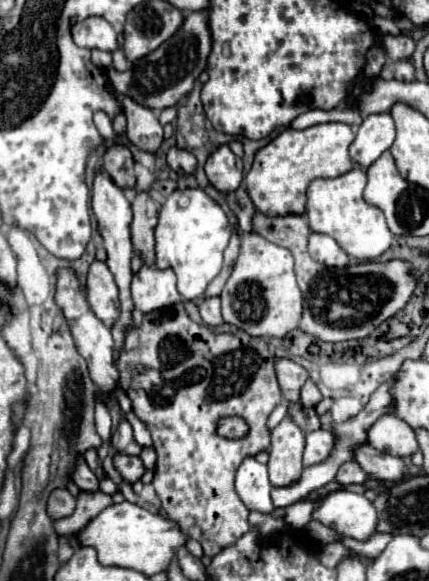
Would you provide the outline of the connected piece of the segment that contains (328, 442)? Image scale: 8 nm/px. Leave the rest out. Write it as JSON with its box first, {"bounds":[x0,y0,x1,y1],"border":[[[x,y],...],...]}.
{"bounds":[303,429,337,467],"border":[[[317,429],[307,435],[307,447],[303,451],[303,465],[311,467],[323,463],[333,447],[337,445],[337,435],[329,429]]]}

